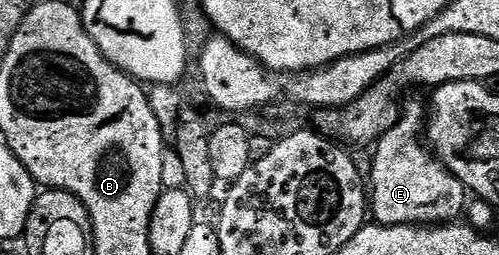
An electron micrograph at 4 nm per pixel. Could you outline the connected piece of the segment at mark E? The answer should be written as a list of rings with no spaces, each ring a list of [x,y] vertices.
[[[411,100],[402,105],[401,115],[374,145],[371,176],[369,172],[369,212],[374,223],[430,226],[450,224],[458,221],[462,212],[464,215],[469,204],[467,187],[441,163],[438,156],[428,151],[421,139],[424,132],[424,101],[422,104],[419,100]]]

